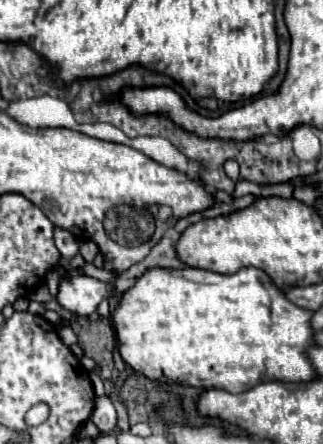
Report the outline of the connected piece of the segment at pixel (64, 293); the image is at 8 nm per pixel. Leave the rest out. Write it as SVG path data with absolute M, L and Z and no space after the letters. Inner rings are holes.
M74 275L62 279L56 301L76 315L92 315L100 301L112 299L118 293L120 291L116 291L116 287L108 281L100 281L88 275Z

